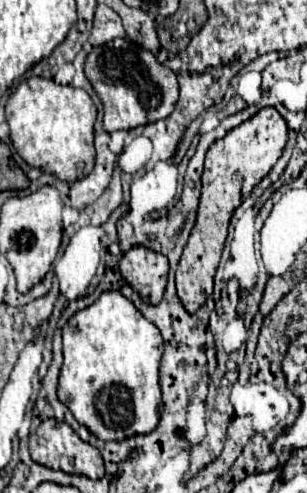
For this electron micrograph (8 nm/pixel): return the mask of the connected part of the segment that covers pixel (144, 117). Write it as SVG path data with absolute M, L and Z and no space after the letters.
M114 39L108 45L92 49L90 55L86 57L84 73L104 105L104 131L108 131L108 133L116 131L116 129L124 129L124 131L134 129L138 125L146 125L146 123L164 119L170 115L170 111L174 109L174 103L178 101L178 81L176 81L174 71L168 69L166 65L158 63L150 51L146 51L134 43L128 43L126 39Z

